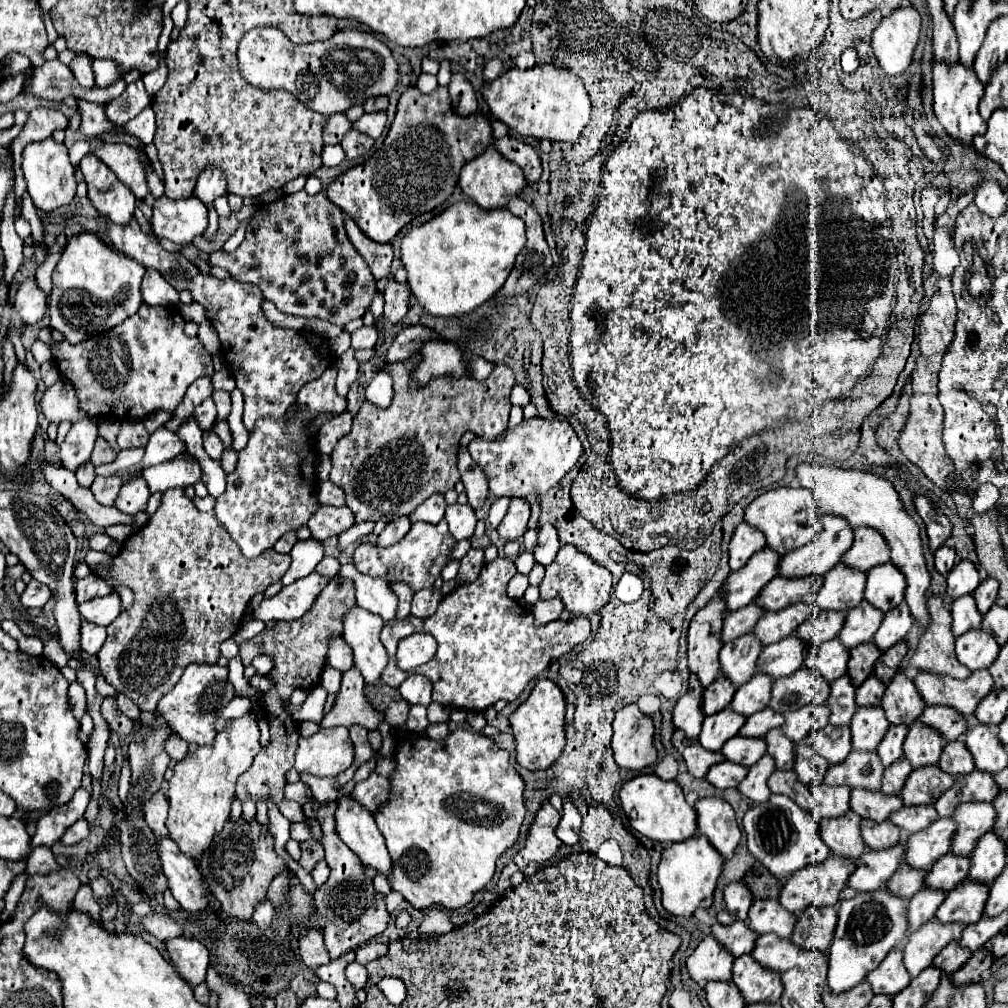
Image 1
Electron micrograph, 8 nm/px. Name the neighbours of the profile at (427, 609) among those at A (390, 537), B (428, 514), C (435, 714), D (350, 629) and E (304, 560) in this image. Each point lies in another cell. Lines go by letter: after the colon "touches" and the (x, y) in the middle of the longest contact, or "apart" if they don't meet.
A: apart
B: apart
C: apart
D: apart
E: apart

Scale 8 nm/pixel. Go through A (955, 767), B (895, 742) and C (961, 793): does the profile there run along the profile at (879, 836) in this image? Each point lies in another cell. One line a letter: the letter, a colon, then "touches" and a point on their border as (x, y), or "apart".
A: apart
B: apart
C: apart

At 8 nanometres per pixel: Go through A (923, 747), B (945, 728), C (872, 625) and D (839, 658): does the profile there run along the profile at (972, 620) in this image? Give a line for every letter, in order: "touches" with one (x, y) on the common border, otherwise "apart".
A: apart
B: apart
C: apart
D: apart

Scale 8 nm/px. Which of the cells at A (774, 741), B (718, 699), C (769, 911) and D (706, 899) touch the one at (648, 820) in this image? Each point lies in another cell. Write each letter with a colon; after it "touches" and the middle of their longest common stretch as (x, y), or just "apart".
A: apart
B: apart
C: apart
D: touches (685, 839)

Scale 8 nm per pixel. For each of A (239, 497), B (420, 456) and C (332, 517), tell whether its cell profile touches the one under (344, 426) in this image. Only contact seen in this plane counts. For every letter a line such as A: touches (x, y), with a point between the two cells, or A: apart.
A: touches (317, 448)
B: touches (343, 436)
C: apart

